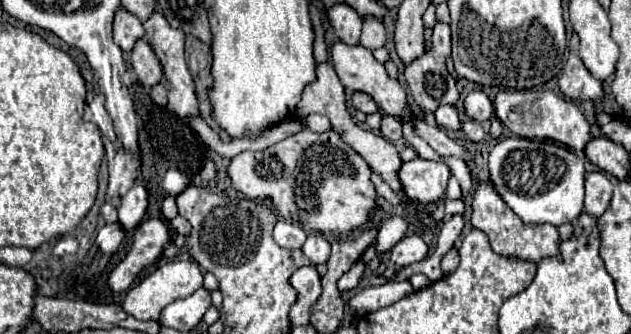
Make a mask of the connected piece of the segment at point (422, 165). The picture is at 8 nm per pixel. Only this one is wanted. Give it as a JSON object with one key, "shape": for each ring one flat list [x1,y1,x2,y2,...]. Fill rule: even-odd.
{"shape":[[423,158,403,162,399,168,399,182,405,196,423,206,441,200,449,176,451,170,443,162,429,162]]}

